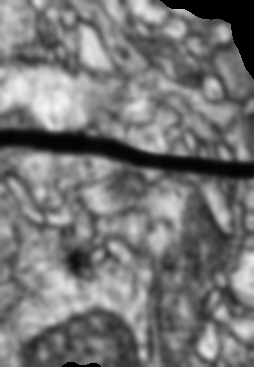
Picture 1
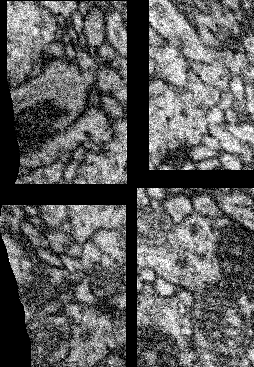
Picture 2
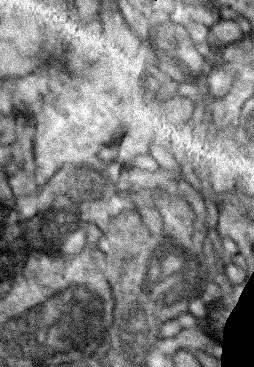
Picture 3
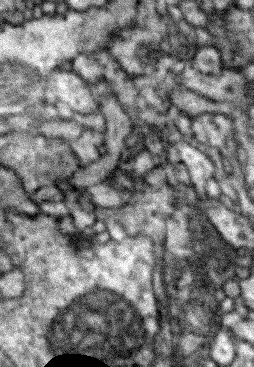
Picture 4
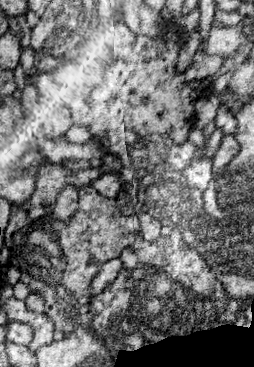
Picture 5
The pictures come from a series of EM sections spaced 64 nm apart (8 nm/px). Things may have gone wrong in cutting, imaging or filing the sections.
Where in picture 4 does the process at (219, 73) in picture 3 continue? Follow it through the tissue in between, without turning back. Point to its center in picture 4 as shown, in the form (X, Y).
(206, 60)

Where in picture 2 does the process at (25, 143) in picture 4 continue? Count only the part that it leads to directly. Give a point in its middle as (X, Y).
(53, 212)

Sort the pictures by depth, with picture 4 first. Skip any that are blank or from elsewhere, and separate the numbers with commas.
4, 1, 2, 3, 5

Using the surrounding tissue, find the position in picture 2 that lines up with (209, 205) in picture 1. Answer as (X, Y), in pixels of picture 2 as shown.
(247, 224)

